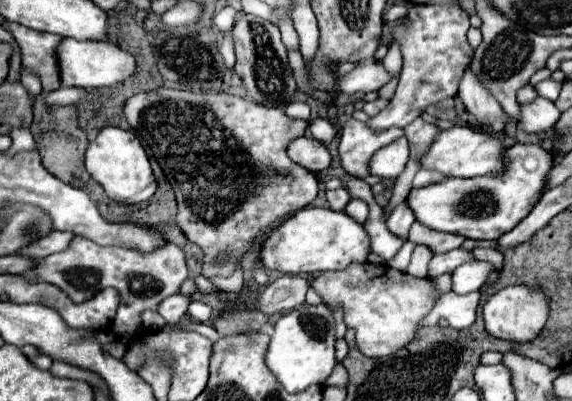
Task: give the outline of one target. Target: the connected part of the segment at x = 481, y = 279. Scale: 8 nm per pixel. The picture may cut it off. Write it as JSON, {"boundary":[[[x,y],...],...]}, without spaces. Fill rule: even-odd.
{"boundary":[[[485,260],[461,264],[453,272],[453,292],[467,294],[471,290],[479,290],[495,270],[497,268],[491,262],[485,262]]]}

